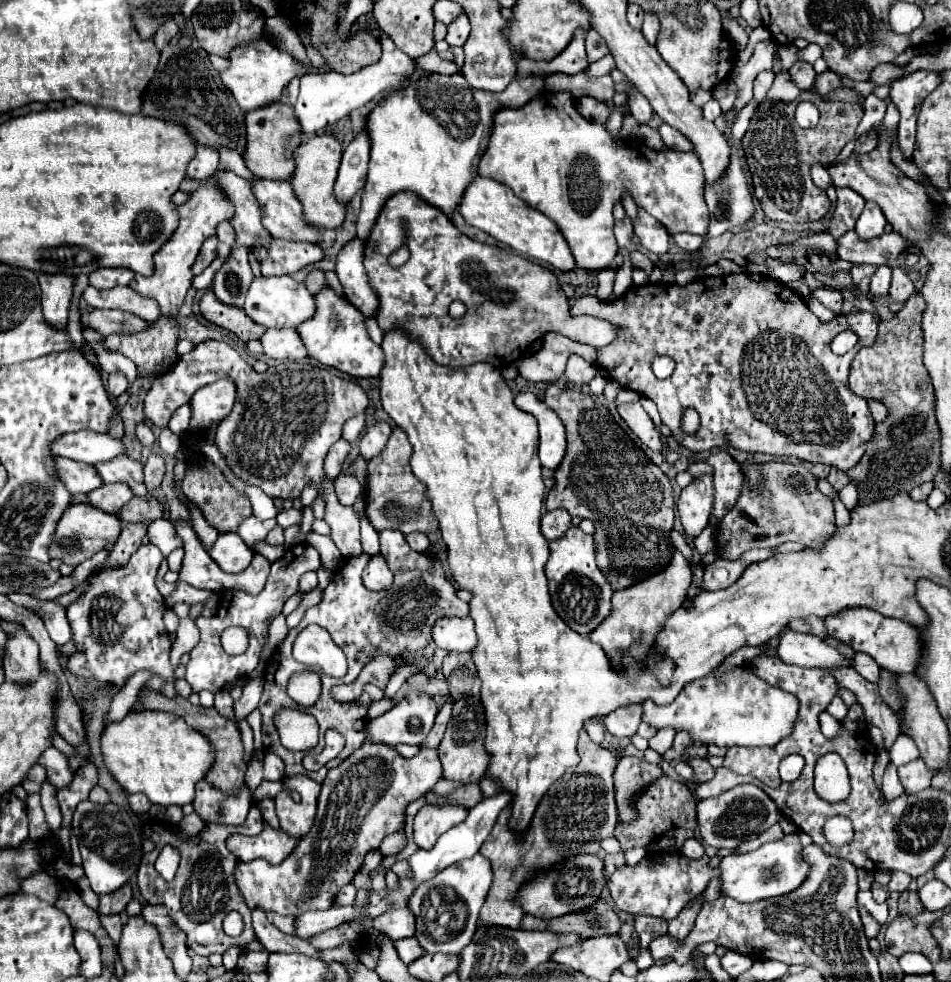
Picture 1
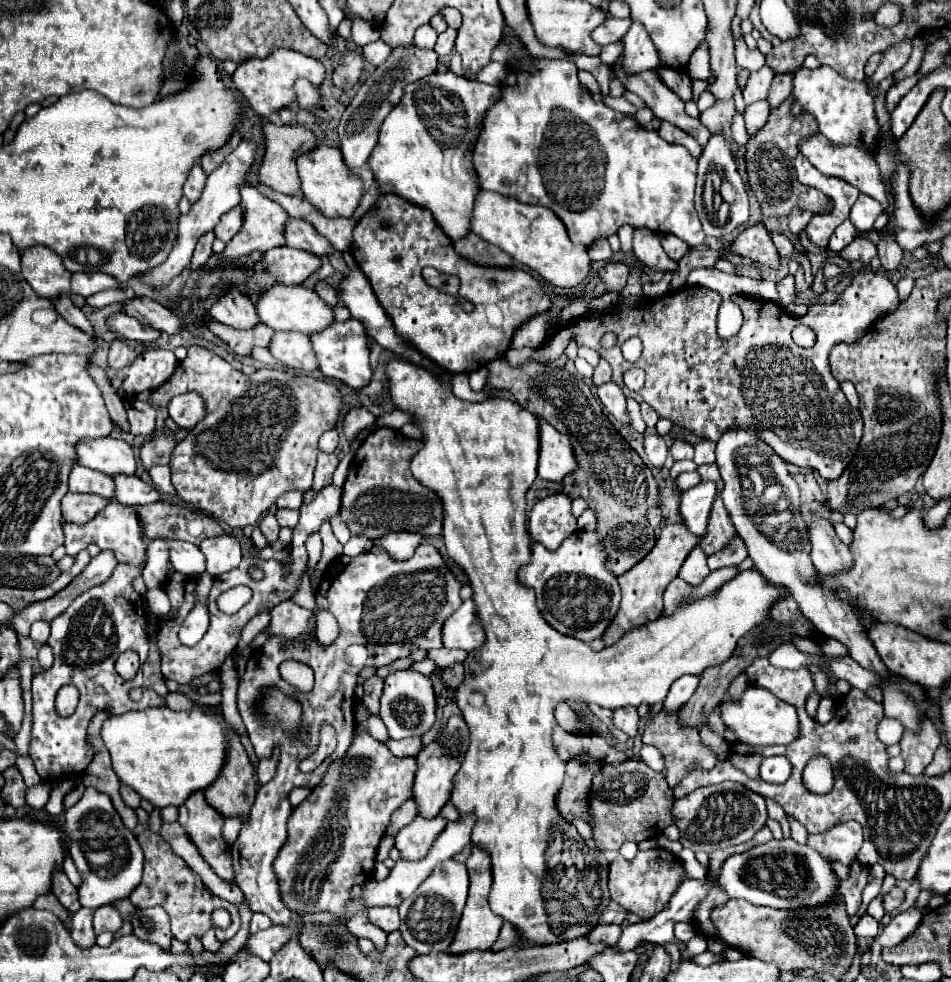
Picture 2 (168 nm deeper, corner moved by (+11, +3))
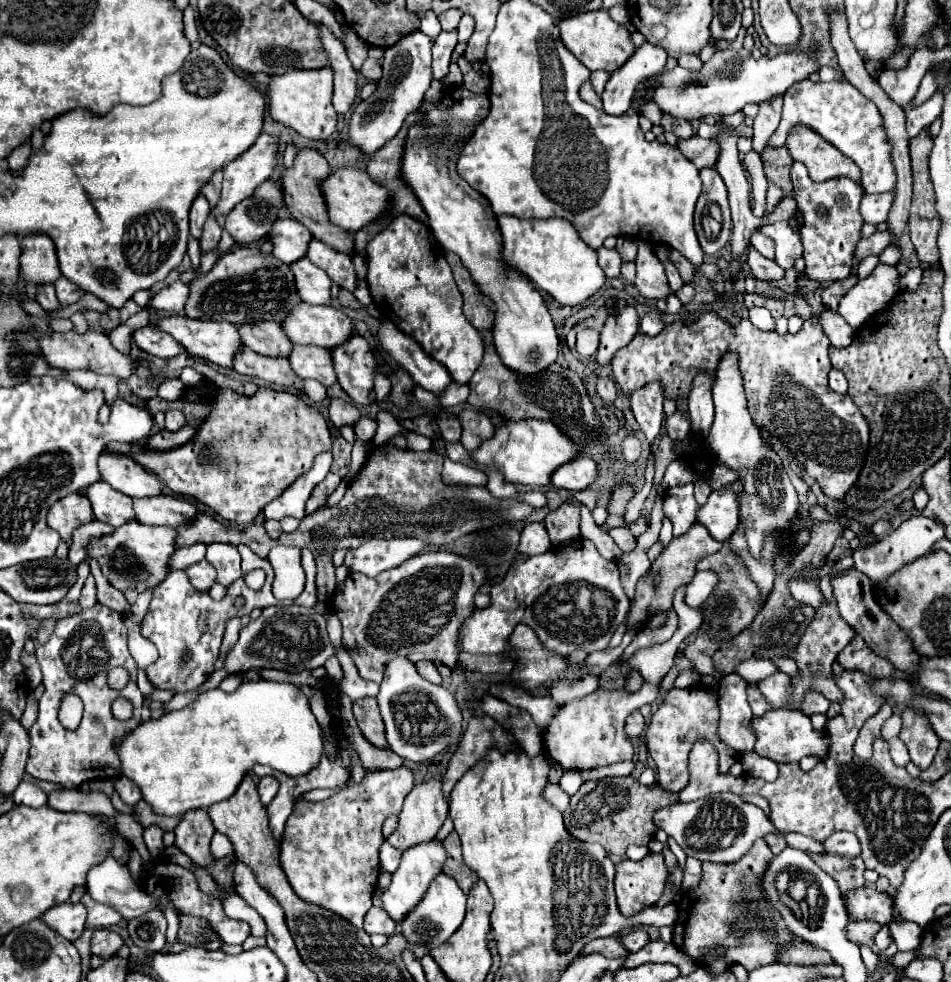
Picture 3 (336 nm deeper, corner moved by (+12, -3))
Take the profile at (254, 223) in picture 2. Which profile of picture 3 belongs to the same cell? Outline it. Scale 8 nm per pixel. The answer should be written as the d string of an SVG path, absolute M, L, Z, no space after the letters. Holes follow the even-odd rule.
M277 220L269 240L273 242L273 256L285 264L293 264L307 254L313 234L297 220Z

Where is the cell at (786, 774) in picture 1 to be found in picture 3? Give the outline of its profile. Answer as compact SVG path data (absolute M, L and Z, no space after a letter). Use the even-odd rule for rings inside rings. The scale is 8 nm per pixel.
M747 752L743 758L741 758L741 764L743 764L743 770L749 774L749 776L755 776L755 778L763 778L767 782L773 782L777 778L777 762L769 760L769 758L761 758L757 756L755 752Z

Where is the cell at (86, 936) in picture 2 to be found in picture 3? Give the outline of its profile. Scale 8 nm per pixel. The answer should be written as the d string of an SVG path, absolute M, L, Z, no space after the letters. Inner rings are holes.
M87 892L81 896L81 904L87 908L87 928L109 928L123 920L123 916L107 904L95 902Z

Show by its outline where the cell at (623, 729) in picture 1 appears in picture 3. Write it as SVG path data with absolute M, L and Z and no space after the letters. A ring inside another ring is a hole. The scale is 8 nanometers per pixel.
M633 712L631 716L629 716L629 720L627 720L627 726L625 726L625 730L629 732L629 738L637 738L637 736L641 736L641 732L645 730L645 718L641 716L641 712Z

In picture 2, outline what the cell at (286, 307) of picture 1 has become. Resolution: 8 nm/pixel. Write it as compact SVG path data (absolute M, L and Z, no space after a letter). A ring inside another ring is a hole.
M274 284L274 286L258 292L254 306L256 306L260 322L270 326L272 330L296 330L296 332L302 332L302 334L312 334L312 332L324 330L330 322L334 322L332 308L326 306L318 298L318 294L310 288L306 288L306 286Z

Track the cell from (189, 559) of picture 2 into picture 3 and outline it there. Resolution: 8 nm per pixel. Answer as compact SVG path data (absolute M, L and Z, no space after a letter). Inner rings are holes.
M205 560L189 566L185 572L187 572L191 584L197 588L197 592L209 592L211 586L215 584L215 580L217 580L215 568L209 566Z

